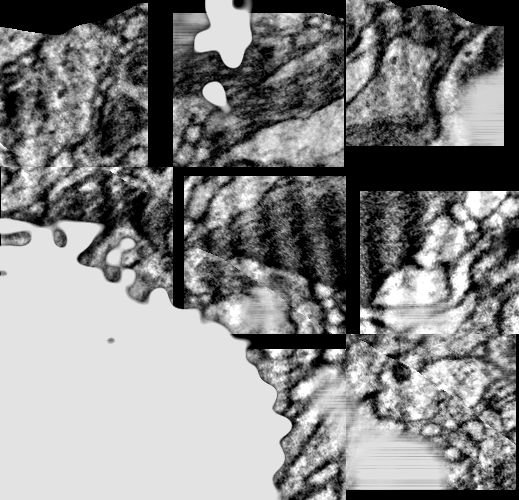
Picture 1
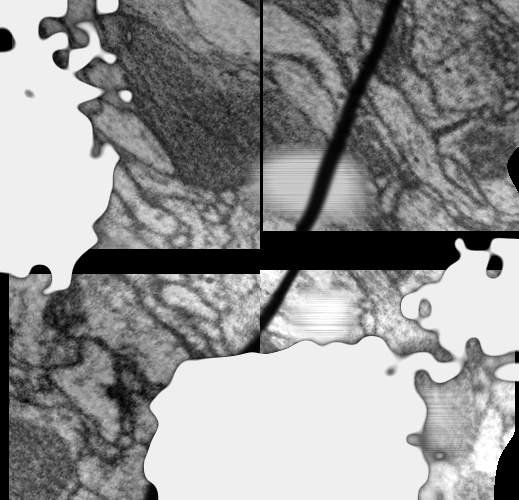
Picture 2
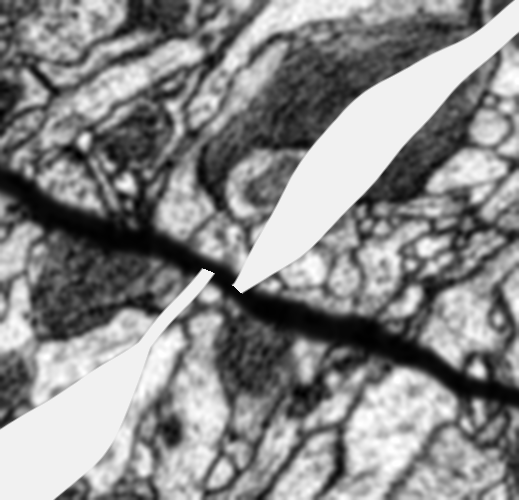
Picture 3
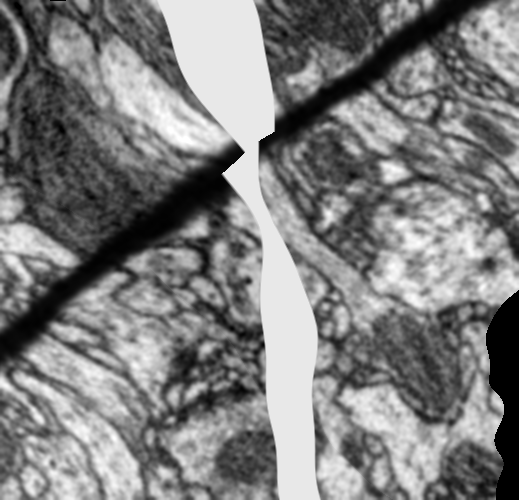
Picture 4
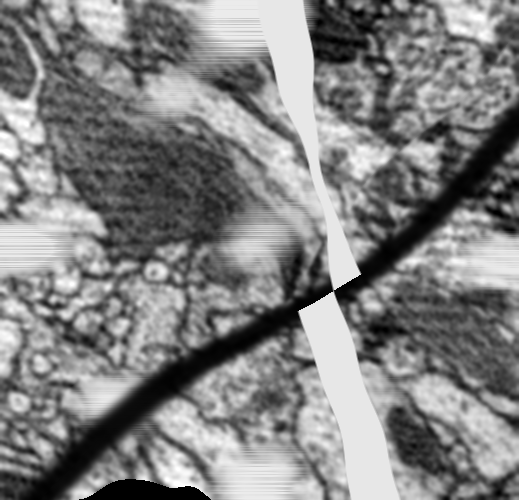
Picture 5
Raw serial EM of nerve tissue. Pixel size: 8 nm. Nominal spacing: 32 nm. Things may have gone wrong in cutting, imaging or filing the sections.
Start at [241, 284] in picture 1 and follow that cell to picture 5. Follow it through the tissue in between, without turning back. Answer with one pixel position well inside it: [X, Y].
[222, 276]

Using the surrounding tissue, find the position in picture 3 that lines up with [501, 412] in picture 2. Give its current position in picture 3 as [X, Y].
[13, 277]

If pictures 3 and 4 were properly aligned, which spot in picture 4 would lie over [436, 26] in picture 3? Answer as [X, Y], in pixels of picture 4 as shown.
[56, 84]

